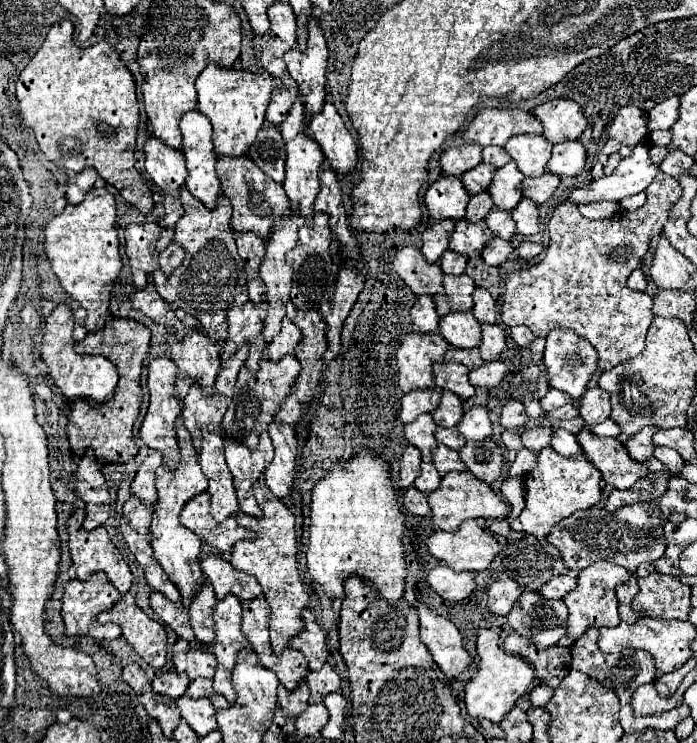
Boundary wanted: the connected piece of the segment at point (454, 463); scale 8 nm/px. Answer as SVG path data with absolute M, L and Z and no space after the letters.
M442 443L438 445L438 449L436 449L436 453L434 453L434 467L436 467L442 475L448 473L448 471L464 471L464 469L466 469L464 463L462 463L462 459L460 459L460 455L458 455L454 449L444 447Z

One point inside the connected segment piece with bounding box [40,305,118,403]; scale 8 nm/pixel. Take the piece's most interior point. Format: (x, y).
(78, 376)

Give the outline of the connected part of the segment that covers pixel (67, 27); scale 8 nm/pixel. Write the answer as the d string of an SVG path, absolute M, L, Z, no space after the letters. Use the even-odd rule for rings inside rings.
M58 21L56 25L52 25L50 27L50 31L48 31L48 37L46 37L46 41L42 43L42 47L38 49L38 53L30 59L30 63L26 65L26 69L20 73L20 77L18 77L18 81L16 81L16 97L18 97L18 109L20 109L20 115L22 115L22 119L24 119L24 123L34 131L34 135L36 135L36 141L38 141L38 145L40 145L40 151L46 155L46 159L48 161L52 161L54 165L58 165L58 167L64 167L64 169L68 169L68 171L82 171L84 167L94 167L96 171L98 171L98 175L108 183L108 185L112 185L112 187L116 187L118 189L118 193L128 201L128 203L132 203L138 211L142 211L142 213L148 213L150 209L152 209L152 193L150 193L150 189L144 185L144 181L142 181L142 175L136 171L136 167L134 167L134 163L136 163L136 157L134 157L134 147L136 147L136 131L138 131L138 101L136 101L136 87L134 87L134 79L132 79L132 75L130 75L130 71L122 65L122 61L120 61L120 55L116 53L116 49L114 47L110 47L106 41L100 41L100 43L96 43L96 45L92 45L92 47L88 47L88 49L82 49L82 47L78 47L78 45L74 45L74 39L72 39L72 33L74 33L74 25L70 23L70 21Z

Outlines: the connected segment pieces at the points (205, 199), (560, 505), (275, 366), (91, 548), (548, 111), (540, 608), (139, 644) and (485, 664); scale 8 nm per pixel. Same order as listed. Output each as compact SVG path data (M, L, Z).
M186 111L180 117L180 131L182 131L182 151L186 157L186 167L188 167L188 177L186 177L186 189L200 199L208 209L216 205L216 197L220 195L220 181L214 171L214 149L212 149L212 127L206 115L200 111Z
M544 447L538 453L538 465L524 475L526 483L526 507L516 521L510 523L514 531L524 531L536 539L548 537L548 531L564 517L570 517L578 509L590 509L600 501L600 471L588 461L584 451L572 457L558 455L552 447Z
M284 355L280 361L262 359L260 369L256 373L250 371L248 367L242 367L238 373L236 387L234 387L232 403L228 405L228 411L222 421L222 431L230 437L240 439L250 449L256 447L260 433L266 431L266 427L272 423L282 399L290 393L290 387L294 383L294 379L298 377L298 371L300 371L300 361L294 355Z
M82 527L70 529L68 547L72 557L72 567L76 569L76 577L88 579L92 571L104 571L110 583L124 595L132 585L132 573L122 559L120 551L112 545L104 527L96 527L86 531Z
M550 99L534 109L534 115L544 125L544 137L550 143L578 139L586 129L586 117L572 99Z
M522 591L518 601L514 601L512 611L508 613L508 625L512 631L516 631L522 637L532 639L532 643L538 649L548 649L560 641L560 637L566 635L566 619L568 619L568 609L564 601L554 601L546 599L536 591Z
M124 599L116 601L108 611L98 615L100 623L118 623L122 635L134 647L134 651L154 669L160 669L166 663L166 631L164 627L150 619L134 603L128 605Z
M480 629L478 641L476 641L476 651L480 657L480 665L478 665L476 675L472 679L468 679L466 689L464 689L464 693L466 693L464 701L466 701L468 715L476 717L476 719L488 719L488 721L500 723L504 719L504 715L514 707L514 703L532 685L534 671L526 659L506 653L500 647L500 637L490 629Z

